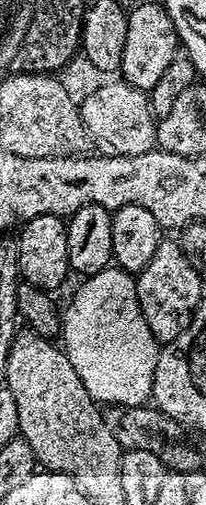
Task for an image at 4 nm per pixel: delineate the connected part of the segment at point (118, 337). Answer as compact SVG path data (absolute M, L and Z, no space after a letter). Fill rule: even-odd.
M120 268L100 270L86 277L85 282L73 294L69 307L63 310L63 349L75 372L83 380L83 388L98 404L111 406L143 406L150 401L153 393L153 373L159 353L159 343L147 328L137 302L137 284L132 274Z

